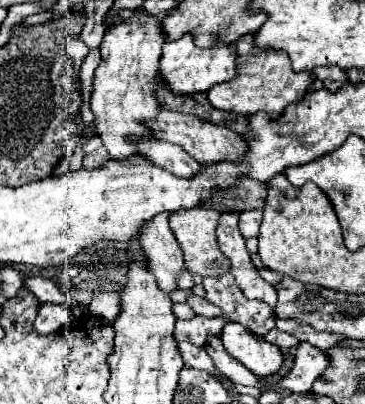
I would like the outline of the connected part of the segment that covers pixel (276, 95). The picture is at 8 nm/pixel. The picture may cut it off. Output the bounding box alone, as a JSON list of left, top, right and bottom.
[208,35,312,121]

